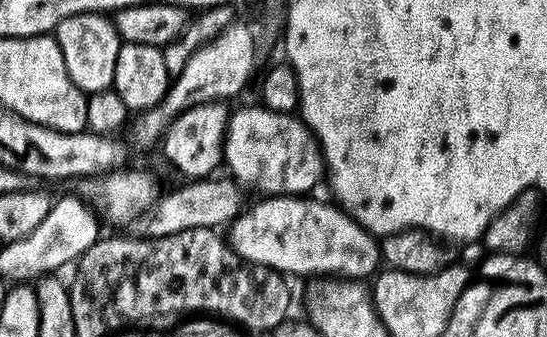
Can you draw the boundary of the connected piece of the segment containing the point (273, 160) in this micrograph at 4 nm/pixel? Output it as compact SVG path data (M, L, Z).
M262 104L243 106L227 119L227 133L223 135L221 158L226 173L242 187L244 191L256 190L259 196L307 196L319 181L325 178L323 149L302 118L294 113L282 114L268 110Z

